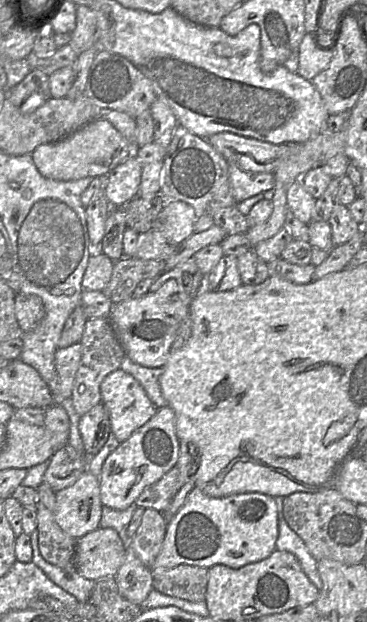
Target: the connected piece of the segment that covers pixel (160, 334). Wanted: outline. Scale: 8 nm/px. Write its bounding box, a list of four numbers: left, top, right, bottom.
[109,280,195,368]

